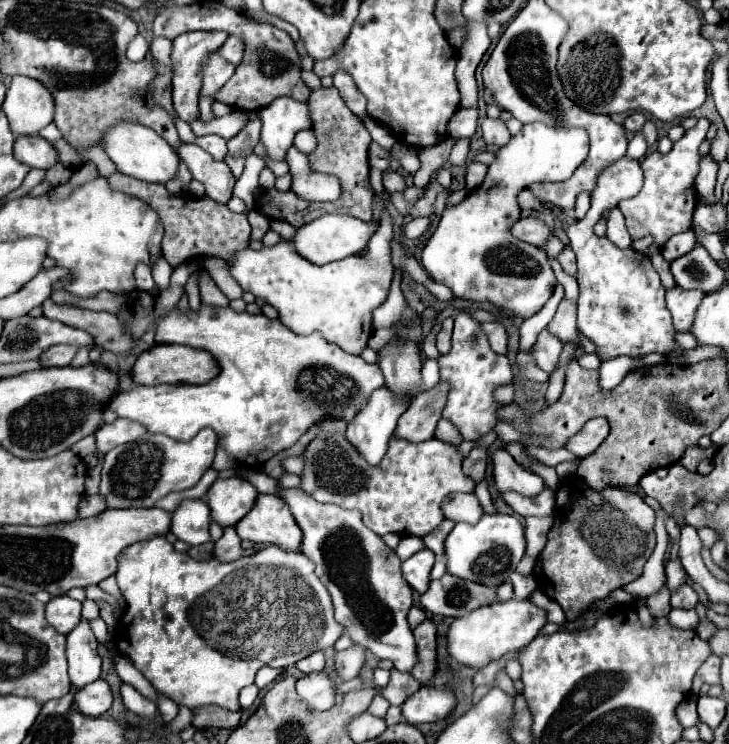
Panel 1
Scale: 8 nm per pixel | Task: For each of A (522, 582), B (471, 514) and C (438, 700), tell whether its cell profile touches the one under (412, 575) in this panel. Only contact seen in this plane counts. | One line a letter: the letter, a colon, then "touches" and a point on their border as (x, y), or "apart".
A: apart
B: apart
C: apart

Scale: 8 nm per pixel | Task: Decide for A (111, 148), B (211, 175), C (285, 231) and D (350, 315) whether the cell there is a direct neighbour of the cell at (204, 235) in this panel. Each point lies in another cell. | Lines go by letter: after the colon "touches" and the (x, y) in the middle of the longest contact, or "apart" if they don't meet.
A: touches (138, 178)
B: touches (214, 199)
C: apart
D: touches (237, 252)

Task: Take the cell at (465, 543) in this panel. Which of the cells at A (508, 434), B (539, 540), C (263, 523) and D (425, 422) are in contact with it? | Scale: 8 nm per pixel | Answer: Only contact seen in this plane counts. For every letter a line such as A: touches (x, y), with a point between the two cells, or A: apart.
A: apart
B: touches (524, 536)
C: apart
D: apart

